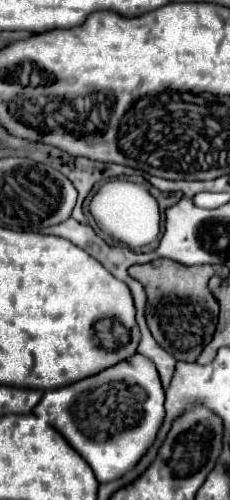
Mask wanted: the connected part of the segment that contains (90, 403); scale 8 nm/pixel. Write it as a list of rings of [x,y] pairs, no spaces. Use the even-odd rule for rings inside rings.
[[[134,355],[90,379],[46,391],[34,415],[48,421],[92,467],[98,483],[118,481],[130,473],[156,439],[164,421],[164,391],[158,371],[144,355]]]

